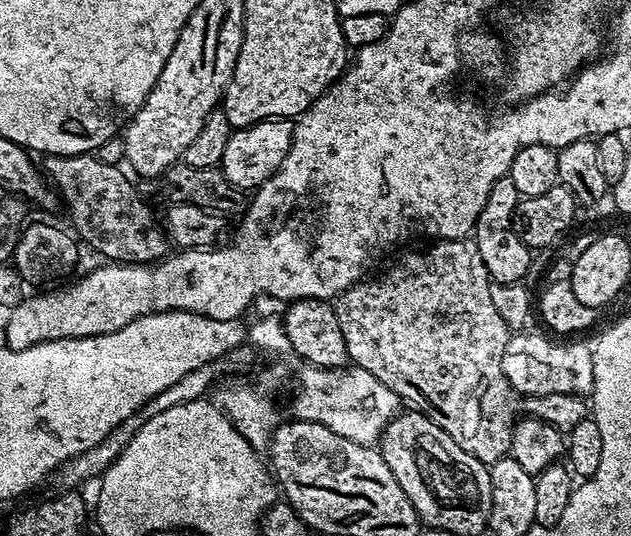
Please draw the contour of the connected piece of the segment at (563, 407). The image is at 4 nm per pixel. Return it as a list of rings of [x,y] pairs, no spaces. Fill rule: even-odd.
[[[472,238],[438,240],[430,245],[426,252],[413,252],[410,256],[403,257],[390,272],[385,272],[382,276],[375,277],[374,280],[362,279],[336,297],[335,307],[339,318],[339,330],[343,330],[343,342],[347,342],[347,354],[350,361],[356,367],[367,370],[367,374],[375,374],[375,378],[379,378],[379,382],[383,382],[383,386],[387,386],[395,395],[400,396],[406,405],[412,406],[416,411],[423,413],[428,420],[435,422],[435,426],[439,426],[447,433],[460,448],[467,450],[467,454],[479,458],[484,464],[492,465],[497,460],[509,456],[513,425],[517,423],[522,413],[555,426],[563,434],[575,430],[575,426],[579,426],[579,422],[586,420],[591,412],[590,405],[582,397],[571,394],[520,396],[511,386],[511,382],[507,382],[501,363],[503,362],[503,350],[509,341],[511,329],[505,325],[503,318],[499,318],[494,304],[491,303],[491,281],[487,274],[487,266],[483,266],[483,258],[479,254],[477,241]]]

